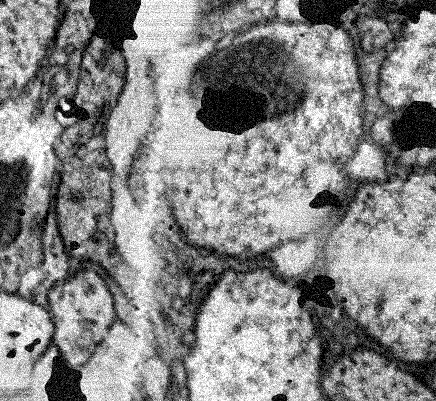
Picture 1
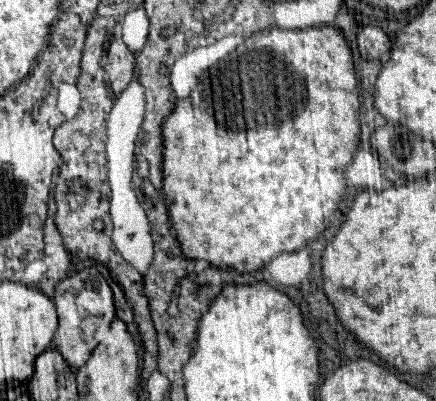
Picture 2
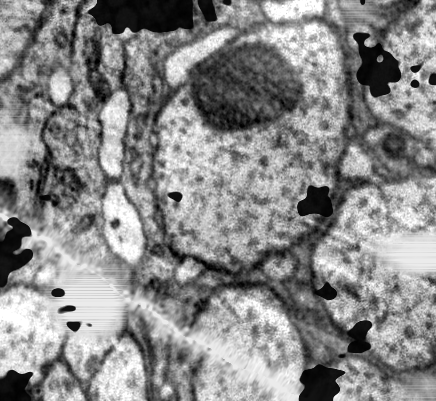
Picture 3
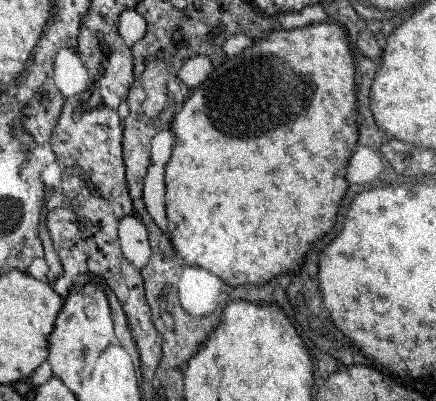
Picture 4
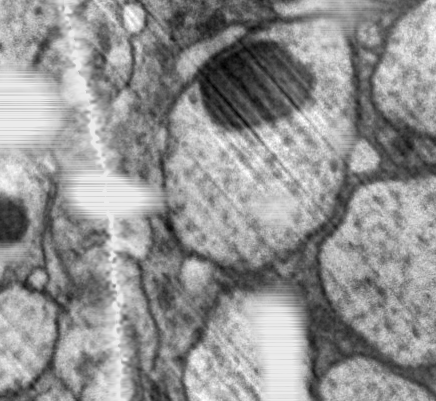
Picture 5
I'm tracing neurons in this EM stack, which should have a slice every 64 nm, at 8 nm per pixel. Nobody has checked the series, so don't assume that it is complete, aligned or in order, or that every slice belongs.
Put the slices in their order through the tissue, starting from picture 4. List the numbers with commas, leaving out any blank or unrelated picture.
4, 5, 3, 2, 1

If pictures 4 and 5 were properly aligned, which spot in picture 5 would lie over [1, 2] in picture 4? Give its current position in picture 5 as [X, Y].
[2, 11]

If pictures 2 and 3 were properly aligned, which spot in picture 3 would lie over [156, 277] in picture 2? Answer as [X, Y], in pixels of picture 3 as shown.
[146, 272]

